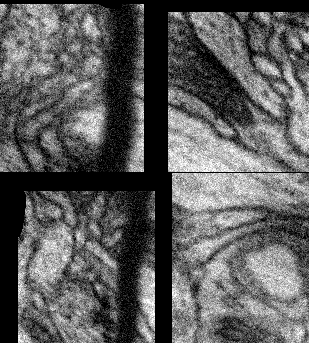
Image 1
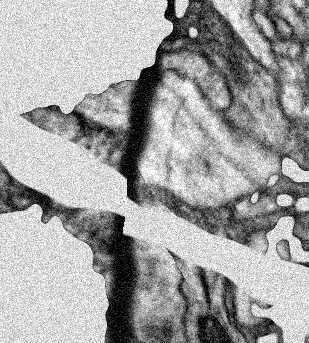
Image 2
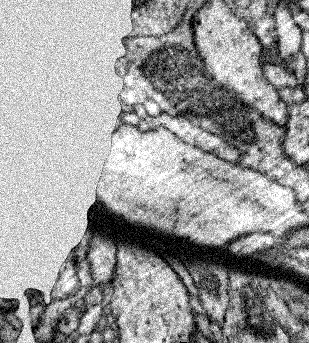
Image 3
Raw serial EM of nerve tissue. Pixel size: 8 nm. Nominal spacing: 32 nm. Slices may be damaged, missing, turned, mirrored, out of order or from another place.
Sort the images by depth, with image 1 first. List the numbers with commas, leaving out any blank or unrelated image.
1, 3, 2

